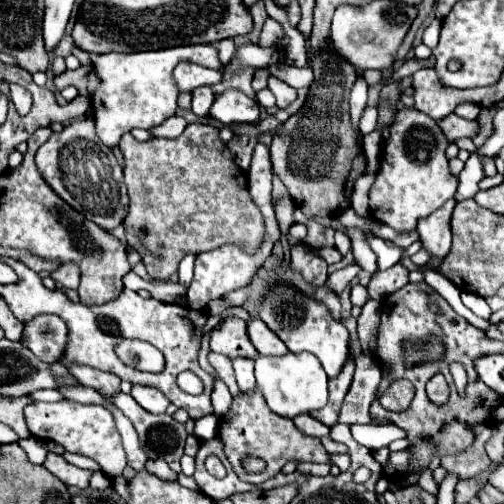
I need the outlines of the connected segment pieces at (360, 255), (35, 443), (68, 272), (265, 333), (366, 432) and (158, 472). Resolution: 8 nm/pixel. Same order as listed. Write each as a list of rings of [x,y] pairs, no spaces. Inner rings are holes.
[[[347,230],[347,236],[351,240],[351,246],[353,246],[353,254],[355,254],[355,262],[359,266],[363,266],[363,270],[375,274],[377,272],[377,260],[375,260],[375,254],[373,250],[369,248],[369,244],[365,242],[363,234],[359,230]]]
[[[33,436],[27,438],[27,440],[19,440],[19,446],[27,452],[27,456],[31,458],[31,462],[35,464],[43,464],[45,458],[47,458],[47,450],[41,446],[39,440],[35,440]]]
[[[63,264],[61,268],[57,268],[55,272],[51,272],[51,278],[63,286],[63,288],[77,288],[79,286],[79,278],[81,278],[81,272],[77,266],[73,264]]]
[[[253,316],[249,322],[247,322],[247,334],[255,346],[255,350],[259,354],[269,354],[269,356],[283,356],[287,354],[287,346],[279,340],[279,336],[275,332],[271,332],[257,316]]]
[[[353,424],[351,426],[351,434],[361,446],[365,446],[369,450],[377,450],[377,448],[389,446],[397,438],[405,438],[405,430],[397,428],[395,424],[387,424],[387,426]]]
[[[161,458],[149,460],[149,462],[147,462],[147,470],[149,470],[151,474],[155,474],[157,478],[161,478],[161,480],[167,480],[167,482],[175,482],[175,480],[177,480],[177,474],[175,474],[175,472],[167,466],[167,462],[161,460]]]

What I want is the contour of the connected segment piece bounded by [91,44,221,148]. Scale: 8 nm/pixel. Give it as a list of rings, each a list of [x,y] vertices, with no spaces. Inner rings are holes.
[[[197,44],[197,46],[177,46],[165,50],[151,50],[151,52],[135,52],[135,54],[95,54],[93,68],[101,86],[91,96],[93,106],[93,120],[99,134],[99,140],[115,148],[119,146],[119,138],[133,128],[151,130],[159,126],[163,120],[171,118],[177,110],[179,91],[173,80],[173,70],[179,62],[191,60],[205,68],[219,70],[221,62],[213,44]]]

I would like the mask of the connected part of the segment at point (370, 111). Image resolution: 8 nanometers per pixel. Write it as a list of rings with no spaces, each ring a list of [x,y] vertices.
[[[365,108],[363,116],[361,116],[361,122],[359,122],[363,134],[371,134],[377,128],[377,116],[379,116],[377,108]]]

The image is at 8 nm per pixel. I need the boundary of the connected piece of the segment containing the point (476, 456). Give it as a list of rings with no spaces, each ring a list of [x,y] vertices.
[[[475,424],[471,426],[475,430],[475,442],[471,444],[471,450],[465,450],[463,454],[449,454],[441,458],[441,466],[447,472],[455,472],[461,478],[473,478],[485,470],[489,470],[491,460],[485,452],[485,442],[491,436],[489,424]]]

